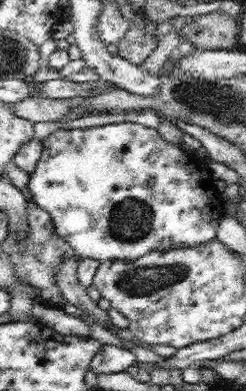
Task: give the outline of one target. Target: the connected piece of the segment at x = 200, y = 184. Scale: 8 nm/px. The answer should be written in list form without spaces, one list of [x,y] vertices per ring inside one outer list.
[[[138,122],[98,124],[88,128],[66,128],[52,132],[44,138],[43,151],[31,177],[29,190],[33,193],[35,202],[51,215],[57,234],[67,241],[76,253],[80,253],[82,258],[91,256],[101,261],[106,259],[132,261],[152,248],[166,249],[177,245],[204,244],[216,237],[218,219],[225,213],[225,203],[221,198],[222,195],[216,190],[216,179],[210,168],[198,156],[166,140],[158,128],[148,128]]]

